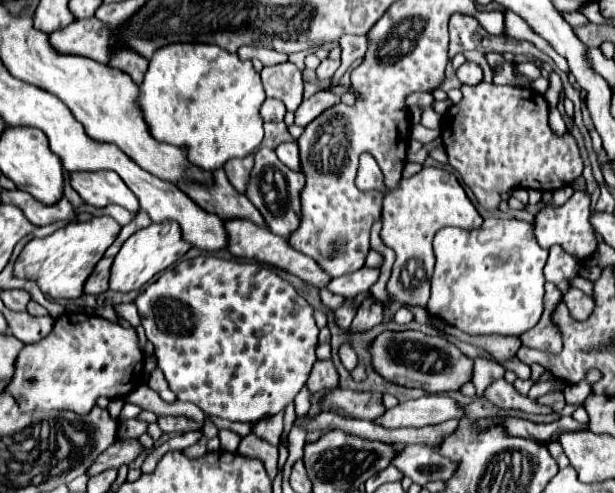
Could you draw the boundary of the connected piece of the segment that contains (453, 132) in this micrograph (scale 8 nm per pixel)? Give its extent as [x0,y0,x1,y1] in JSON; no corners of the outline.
[442,81,582,211]

